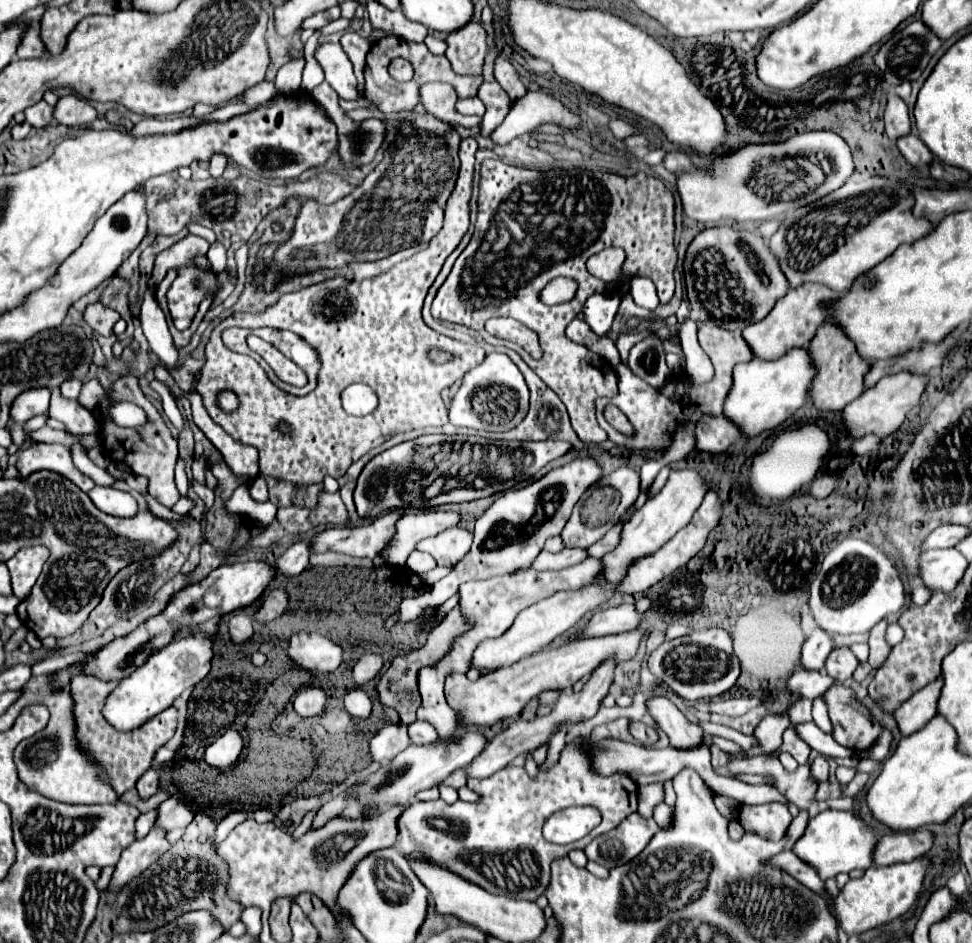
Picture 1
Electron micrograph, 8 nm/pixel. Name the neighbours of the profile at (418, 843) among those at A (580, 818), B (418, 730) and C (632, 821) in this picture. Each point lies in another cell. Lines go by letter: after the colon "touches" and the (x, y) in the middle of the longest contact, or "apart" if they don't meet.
A: touches (563, 809)
B: apart
C: touches (617, 825)

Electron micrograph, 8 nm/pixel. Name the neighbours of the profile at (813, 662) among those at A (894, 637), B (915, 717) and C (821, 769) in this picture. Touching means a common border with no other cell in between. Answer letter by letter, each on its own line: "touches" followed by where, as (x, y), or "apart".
A: apart
B: apart
C: apart

